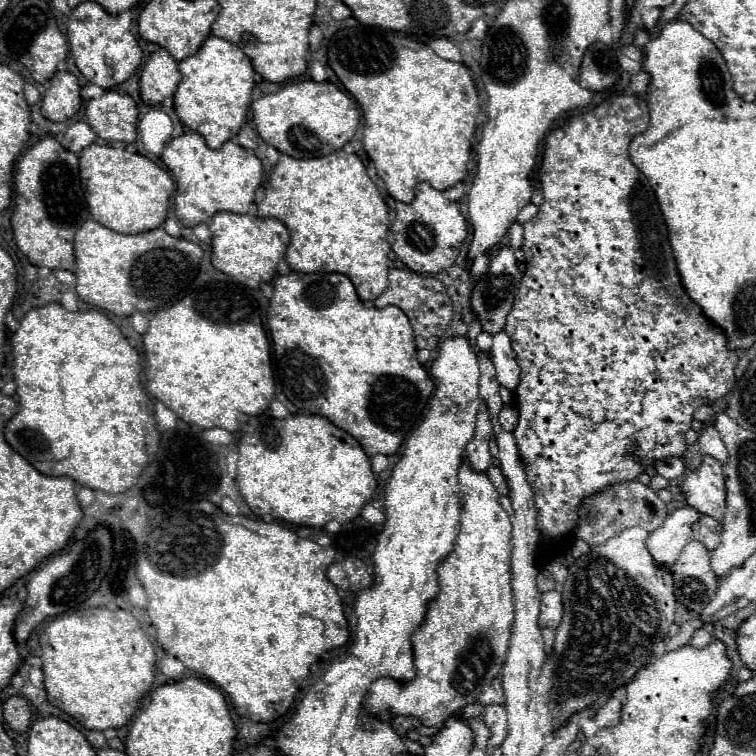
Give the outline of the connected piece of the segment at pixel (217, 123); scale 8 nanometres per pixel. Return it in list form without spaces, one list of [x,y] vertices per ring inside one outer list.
[[[208,36],[198,54],[178,64],[182,80],[174,94],[174,110],[184,126],[198,132],[208,148],[216,150],[234,138],[248,114],[254,86],[254,68],[250,58],[232,42]]]

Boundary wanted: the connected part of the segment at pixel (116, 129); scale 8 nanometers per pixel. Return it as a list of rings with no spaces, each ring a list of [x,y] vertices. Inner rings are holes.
[[[106,90],[100,98],[88,100],[86,122],[106,142],[134,142],[138,110],[128,94]]]

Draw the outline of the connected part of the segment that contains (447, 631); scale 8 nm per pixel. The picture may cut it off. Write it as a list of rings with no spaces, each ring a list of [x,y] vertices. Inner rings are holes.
[[[466,460],[458,468],[460,480],[460,534],[448,556],[440,560],[438,574],[438,594],[428,602],[422,626],[412,634],[412,650],[416,652],[416,678],[412,682],[398,684],[391,678],[380,678],[372,684],[368,692],[366,706],[370,712],[378,714],[382,710],[394,710],[402,716],[418,716],[421,724],[427,727],[441,727],[450,716],[458,714],[462,704],[476,704],[480,688],[492,682],[500,668],[504,666],[504,656],[508,652],[508,636],[512,632],[514,598],[512,598],[512,572],[510,572],[510,538],[512,524],[510,516],[500,506],[500,494],[490,482],[486,472],[476,472]]]

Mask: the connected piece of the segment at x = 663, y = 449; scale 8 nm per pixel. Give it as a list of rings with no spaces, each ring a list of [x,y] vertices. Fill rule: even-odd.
[[[611,94],[598,104],[592,112],[582,112],[570,116],[562,126],[548,132],[544,142],[542,164],[536,174],[536,182],[540,184],[544,202],[536,218],[524,224],[524,240],[522,252],[526,260],[526,270],[520,280],[520,288],[508,314],[504,332],[512,340],[512,348],[516,352],[516,362],[520,366],[520,384],[516,388],[516,406],[520,410],[520,422],[514,428],[514,438],[520,448],[520,458],[524,460],[524,468],[528,474],[528,482],[536,496],[538,506],[538,528],[546,540],[560,540],[570,536],[572,526],[576,522],[574,508],[580,500],[592,492],[600,492],[606,486],[622,480],[632,480],[642,474],[654,462],[676,456],[680,458],[686,450],[684,432],[690,428],[692,414],[702,404],[714,404],[734,386],[734,366],[738,364],[738,354],[726,348],[726,338],[722,332],[710,324],[710,320],[702,314],[702,310],[688,298],[680,284],[680,276],[676,274],[676,262],[666,238],[666,224],[662,220],[662,212],[658,208],[654,190],[646,176],[630,162],[628,146],[632,138],[648,128],[650,114],[646,100],[634,94]]]

